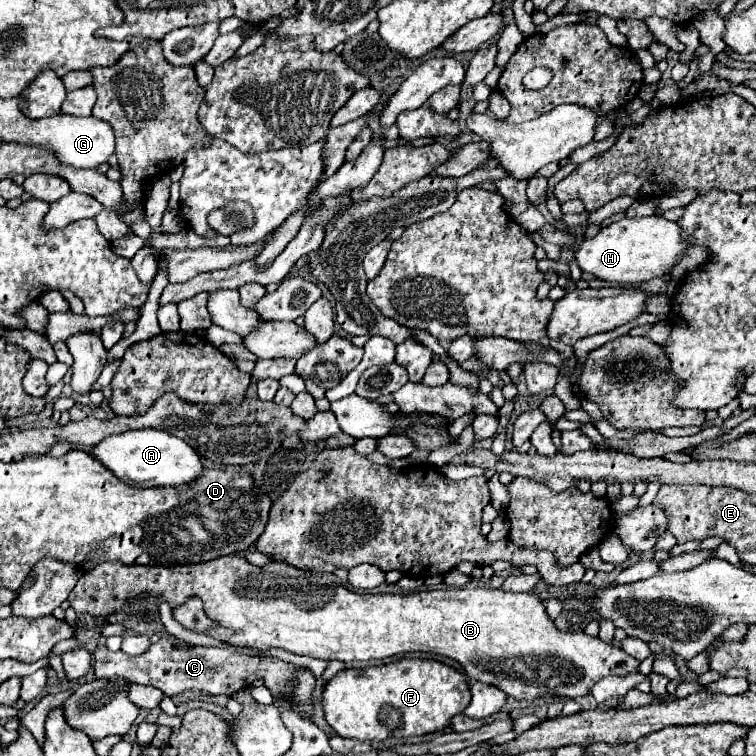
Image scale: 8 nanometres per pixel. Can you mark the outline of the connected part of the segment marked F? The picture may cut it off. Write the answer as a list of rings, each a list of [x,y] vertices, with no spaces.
[[[400,659],[396,663],[368,667],[358,677],[340,671],[324,687],[324,713],[328,725],[340,737],[358,741],[384,741],[438,733],[470,703],[470,689],[462,673],[440,661]]]

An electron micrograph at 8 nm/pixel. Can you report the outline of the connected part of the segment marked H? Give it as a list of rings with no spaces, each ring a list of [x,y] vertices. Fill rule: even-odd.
[[[660,215],[620,219],[608,227],[602,227],[596,237],[584,239],[574,249],[574,259],[584,273],[592,273],[604,281],[616,283],[640,283],[666,275],[678,257],[688,249],[682,243],[680,227],[674,221],[666,221]]]

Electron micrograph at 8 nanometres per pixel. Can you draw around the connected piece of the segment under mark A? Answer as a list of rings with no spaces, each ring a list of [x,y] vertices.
[[[138,429],[110,435],[92,447],[92,457],[112,471],[120,481],[132,487],[166,487],[184,485],[202,473],[202,461],[186,441],[172,437],[160,429]]]

